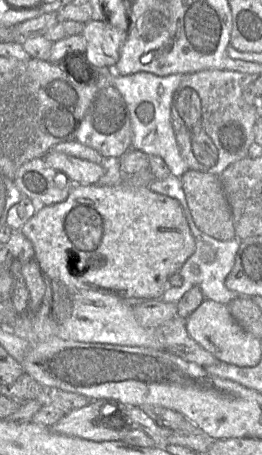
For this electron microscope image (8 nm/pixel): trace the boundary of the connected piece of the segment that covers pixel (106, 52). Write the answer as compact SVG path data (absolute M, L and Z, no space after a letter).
M91 19L84 24L82 36L86 40L86 51L81 58L86 58L90 63L99 67L114 67L120 57L120 46L117 37L110 31L110 25L105 21Z

